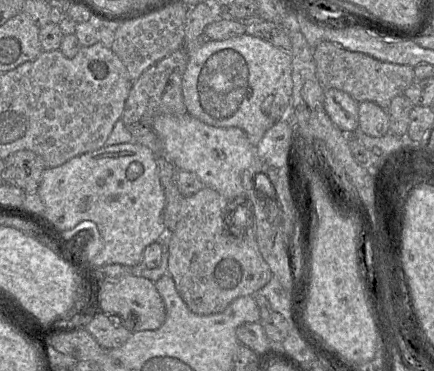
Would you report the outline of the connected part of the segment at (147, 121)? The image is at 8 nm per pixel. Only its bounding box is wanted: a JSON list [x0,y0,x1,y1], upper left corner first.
[121,33,211,155]

